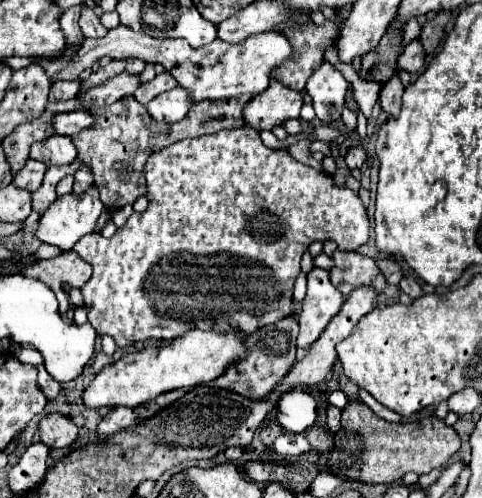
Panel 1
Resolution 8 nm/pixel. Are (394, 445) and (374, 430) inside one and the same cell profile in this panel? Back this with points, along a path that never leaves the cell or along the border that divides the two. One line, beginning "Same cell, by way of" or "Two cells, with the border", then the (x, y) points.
Same cell, by way of (385, 440)

